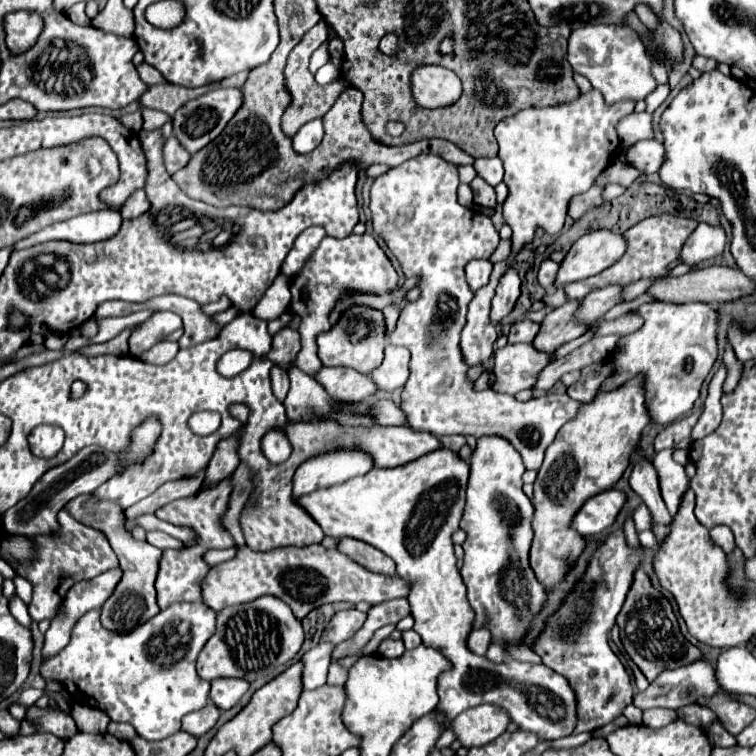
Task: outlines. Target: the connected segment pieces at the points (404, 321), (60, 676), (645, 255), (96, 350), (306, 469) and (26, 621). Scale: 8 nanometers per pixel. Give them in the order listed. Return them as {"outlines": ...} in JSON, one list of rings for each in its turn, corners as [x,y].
{"outlines":[[[[419,155],[405,161],[399,167],[393,167],[389,173],[375,179],[371,187],[371,217],[375,233],[387,243],[391,253],[401,263],[405,277],[419,277],[421,299],[407,305],[397,321],[395,331],[389,341],[393,345],[403,345],[411,351],[411,375],[401,395],[401,409],[407,415],[407,425],[415,431],[429,431],[435,437],[441,435],[473,435],[481,439],[483,435],[499,435],[523,455],[527,469],[539,469],[543,463],[543,453],[555,439],[563,423],[571,421],[581,407],[579,401],[573,401],[569,395],[547,393],[543,397],[531,399],[527,403],[517,401],[511,395],[497,393],[493,389],[475,391],[475,381],[467,377],[469,365],[463,363],[463,353],[459,351],[459,335],[463,331],[467,305],[473,299],[473,293],[465,281],[465,265],[471,259],[489,259],[499,245],[499,233],[495,231],[491,219],[479,211],[459,205],[457,201],[459,173],[457,165],[437,157],[437,155]]],[[[175,603],[159,611],[155,617],[135,627],[133,631],[117,633],[101,627],[97,609],[89,611],[77,621],[69,645],[63,647],[57,655],[43,661],[41,677],[59,681],[75,703],[97,707],[105,711],[111,721],[131,723],[137,735],[147,741],[161,741],[181,731],[183,715],[199,711],[209,703],[209,681],[197,675],[195,661],[207,639],[215,633],[215,617],[217,613],[205,603]]],[[[673,215],[649,217],[649,219],[641,221],[641,223],[637,223],[635,227],[631,227],[625,233],[625,239],[629,243],[627,253],[613,267],[601,271],[599,275],[591,277],[591,279],[567,283],[565,285],[567,299],[583,299],[587,293],[591,293],[591,291],[595,291],[599,287],[605,287],[609,283],[629,285],[629,283],[633,283],[637,279],[645,279],[645,277],[665,277],[667,271],[669,271],[669,265],[673,265],[677,261],[685,239],[693,233],[695,227],[697,227],[697,221],[685,219],[685,217],[673,217]]],[[[127,327],[123,329],[117,337],[113,337],[111,341],[107,343],[101,343],[101,345],[89,345],[85,349],[79,349],[81,353],[87,353],[87,355],[99,355],[99,353],[113,353],[113,355],[127,355],[127,341],[131,337],[131,333],[137,329],[135,327]]],[[[359,449],[329,451],[303,461],[293,477],[293,495],[301,497],[315,489],[325,489],[337,483],[345,483],[357,475],[363,475],[375,467],[373,459]]],[[[15,597],[15,599],[11,599],[11,603],[9,603],[9,609],[11,609],[11,613],[13,613],[13,617],[23,625],[23,627],[27,627],[27,629],[31,629],[31,617],[29,617],[29,613],[27,613],[27,605],[19,599],[19,597]]]]}

